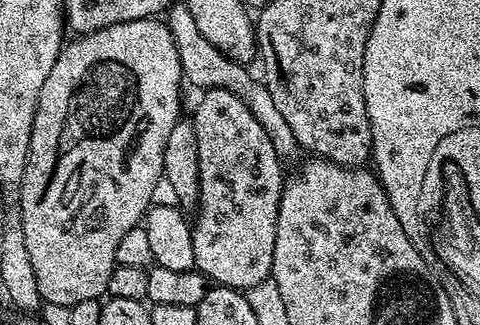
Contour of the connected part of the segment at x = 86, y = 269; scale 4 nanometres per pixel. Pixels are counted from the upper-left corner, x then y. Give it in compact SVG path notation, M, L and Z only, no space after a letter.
M150 17L107 25L107 29L99 29L95 33L74 40L74 43L66 42L62 46L55 65L51 65L51 73L47 73L47 81L43 81L43 89L39 89L39 101L31 125L29 160L21 182L23 237L27 240L27 253L31 256L31 266L35 268L35 281L39 285L39 293L45 303L63 305L67 308L79 305L79 301L101 299L108 292L111 273L117 266L115 249L119 249L123 233L128 233L131 228L144 220L145 212L154 202L153 194L157 191L157 182L160 184L165 174L163 153L167 149L167 136L171 133L171 129L175 129L177 120L182 114L181 85L183 86L179 50L176 49L167 23L160 18Z

